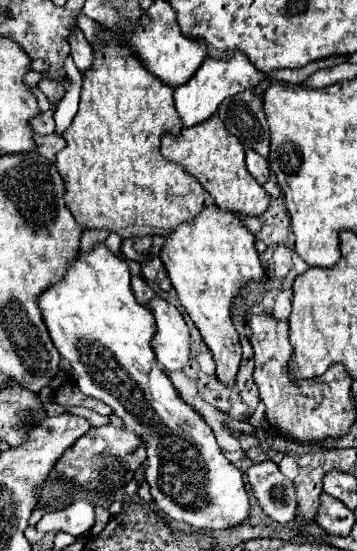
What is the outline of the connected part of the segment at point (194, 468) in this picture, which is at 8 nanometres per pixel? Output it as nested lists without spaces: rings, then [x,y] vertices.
[[[95,242],[89,252],[79,252],[75,262],[67,266],[65,276],[37,298],[43,322],[59,354],[71,362],[79,390],[85,396],[111,406],[111,410],[123,420],[123,426],[147,442],[147,460],[143,464],[145,480],[151,486],[151,496],[159,510],[195,530],[231,528],[249,516],[249,498],[243,474],[223,456],[211,426],[205,424],[193,406],[179,398],[171,380],[155,362],[155,354],[149,344],[155,334],[155,320],[151,310],[135,300],[129,278],[131,274],[125,260],[115,256],[103,242]]]

